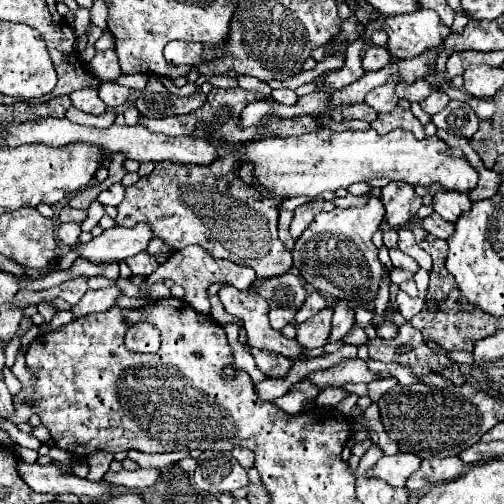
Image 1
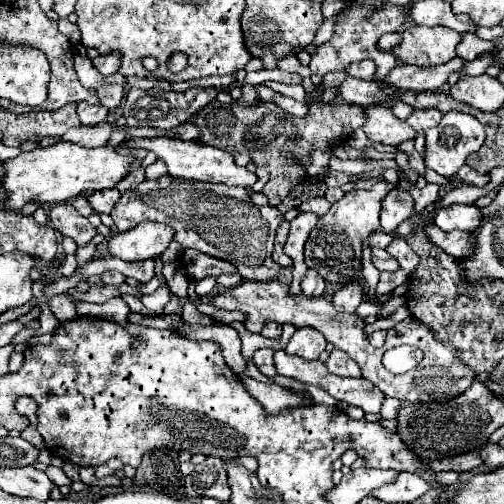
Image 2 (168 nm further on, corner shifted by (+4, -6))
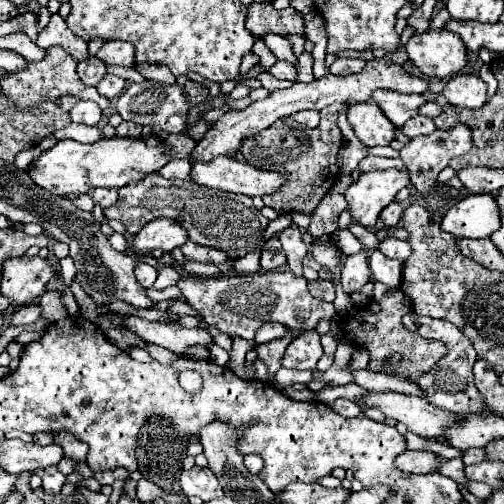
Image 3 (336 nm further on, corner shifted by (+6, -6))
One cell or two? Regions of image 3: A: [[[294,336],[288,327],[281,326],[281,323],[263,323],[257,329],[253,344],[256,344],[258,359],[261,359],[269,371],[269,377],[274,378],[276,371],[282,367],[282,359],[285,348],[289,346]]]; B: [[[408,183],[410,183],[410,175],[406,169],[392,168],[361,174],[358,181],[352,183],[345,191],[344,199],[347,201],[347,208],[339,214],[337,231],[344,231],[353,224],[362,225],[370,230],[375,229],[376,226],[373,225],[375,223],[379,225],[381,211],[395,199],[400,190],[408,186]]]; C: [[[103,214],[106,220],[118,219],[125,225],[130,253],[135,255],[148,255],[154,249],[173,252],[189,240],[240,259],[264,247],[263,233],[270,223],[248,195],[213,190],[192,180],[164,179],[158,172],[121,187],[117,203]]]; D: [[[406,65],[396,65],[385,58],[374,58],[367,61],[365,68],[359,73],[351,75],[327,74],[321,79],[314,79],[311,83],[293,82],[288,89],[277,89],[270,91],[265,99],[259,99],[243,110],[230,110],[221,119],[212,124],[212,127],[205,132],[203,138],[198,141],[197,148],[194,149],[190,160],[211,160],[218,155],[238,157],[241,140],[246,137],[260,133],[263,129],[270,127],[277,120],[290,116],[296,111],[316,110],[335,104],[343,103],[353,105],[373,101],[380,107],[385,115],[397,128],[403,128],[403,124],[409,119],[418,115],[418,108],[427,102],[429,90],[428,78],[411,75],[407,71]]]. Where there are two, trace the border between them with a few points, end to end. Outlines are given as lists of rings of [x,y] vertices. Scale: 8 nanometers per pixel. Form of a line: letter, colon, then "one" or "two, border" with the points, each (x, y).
A: two, border (290, 334), (273, 339), (257, 345)
B: one
C: two, border (128, 237), (150, 220), (165, 217), (178, 222), (188, 239)
D: two, border (425, 95), (423, 93), (406, 93), (386, 88), (377, 88), (369, 96), (370, 99)

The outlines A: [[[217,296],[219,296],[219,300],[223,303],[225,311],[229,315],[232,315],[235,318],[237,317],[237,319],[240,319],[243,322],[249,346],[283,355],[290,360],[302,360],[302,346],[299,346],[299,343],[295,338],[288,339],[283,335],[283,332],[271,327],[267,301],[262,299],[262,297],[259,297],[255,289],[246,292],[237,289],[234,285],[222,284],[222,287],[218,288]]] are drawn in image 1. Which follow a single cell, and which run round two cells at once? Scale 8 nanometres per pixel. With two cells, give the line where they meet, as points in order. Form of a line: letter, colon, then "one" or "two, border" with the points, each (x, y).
A: one

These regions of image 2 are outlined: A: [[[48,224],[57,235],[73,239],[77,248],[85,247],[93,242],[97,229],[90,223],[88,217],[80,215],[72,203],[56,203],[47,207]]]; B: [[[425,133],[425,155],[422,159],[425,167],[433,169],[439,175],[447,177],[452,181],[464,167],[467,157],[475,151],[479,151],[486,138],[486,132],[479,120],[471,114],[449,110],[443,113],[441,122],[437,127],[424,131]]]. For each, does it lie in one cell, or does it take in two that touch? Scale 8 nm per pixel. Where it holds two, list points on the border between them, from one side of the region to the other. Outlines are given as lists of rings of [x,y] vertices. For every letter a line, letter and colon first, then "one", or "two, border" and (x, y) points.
A: one
B: one

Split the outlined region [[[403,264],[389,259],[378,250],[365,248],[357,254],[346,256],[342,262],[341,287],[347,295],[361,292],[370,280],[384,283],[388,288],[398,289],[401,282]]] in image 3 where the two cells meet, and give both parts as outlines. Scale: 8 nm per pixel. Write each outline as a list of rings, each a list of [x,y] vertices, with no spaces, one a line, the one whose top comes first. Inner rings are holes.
[[[361,249],[357,254],[346,256],[342,262],[341,287],[347,295],[361,292],[367,282],[372,280],[368,258],[370,251]]]
[[[378,250],[370,251],[368,262],[372,273],[372,280],[384,283],[390,289],[398,289],[404,263],[389,259]]]

